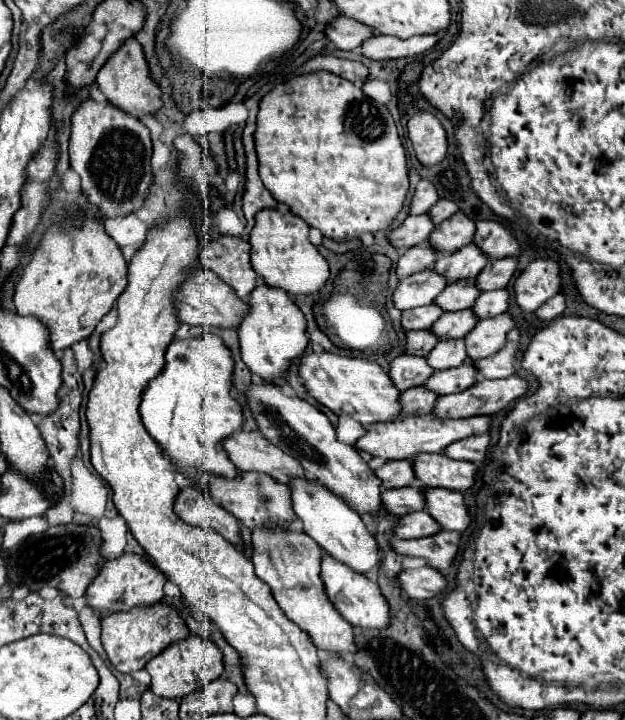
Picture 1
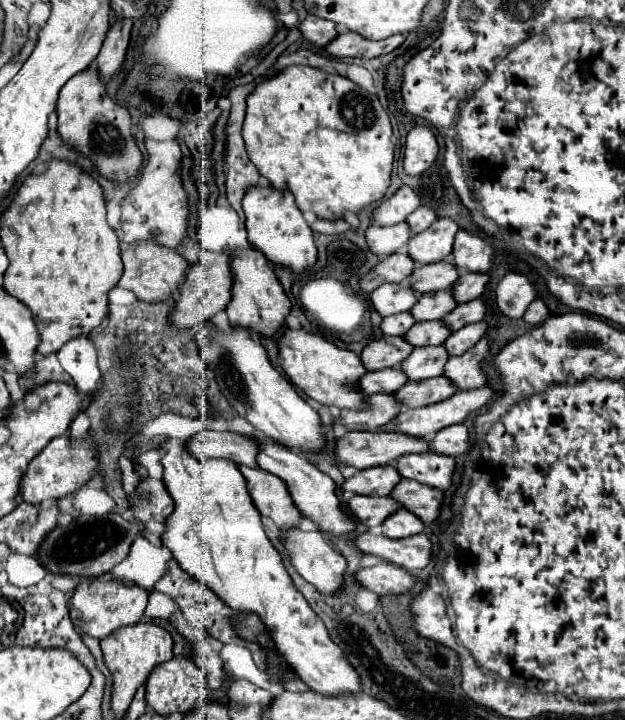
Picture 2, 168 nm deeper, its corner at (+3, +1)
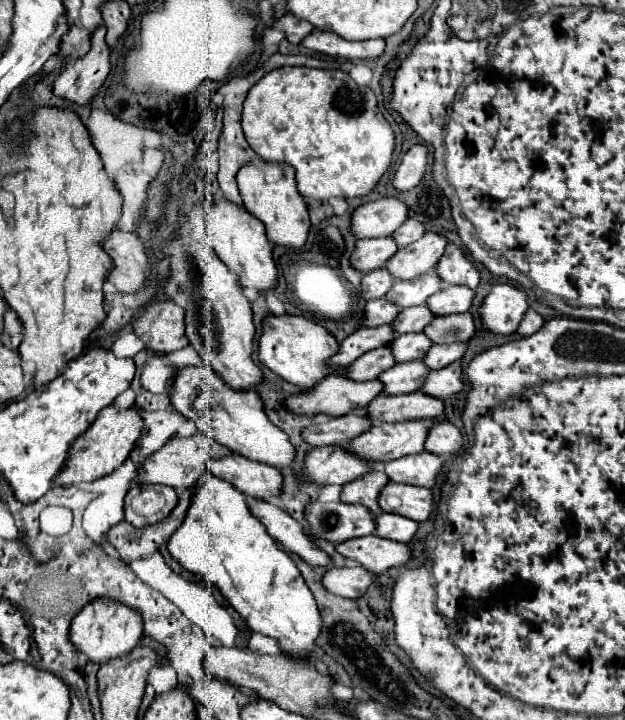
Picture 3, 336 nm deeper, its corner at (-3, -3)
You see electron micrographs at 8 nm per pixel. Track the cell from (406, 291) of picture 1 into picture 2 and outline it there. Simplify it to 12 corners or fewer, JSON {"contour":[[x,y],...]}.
{"contour":[[403,282],[371,292],[373,308],[385,318],[407,312],[417,296]]}

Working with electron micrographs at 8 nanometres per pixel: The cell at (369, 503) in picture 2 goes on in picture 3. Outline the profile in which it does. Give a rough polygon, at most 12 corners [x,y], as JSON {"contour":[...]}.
{"contour":[[313,502],[313,538],[333,544],[375,532],[359,504]]}

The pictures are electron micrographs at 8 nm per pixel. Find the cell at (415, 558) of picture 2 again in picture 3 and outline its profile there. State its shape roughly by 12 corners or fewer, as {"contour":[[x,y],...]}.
{"contour":[[375,534],[337,544],[337,552],[385,574],[411,562],[411,548]]}

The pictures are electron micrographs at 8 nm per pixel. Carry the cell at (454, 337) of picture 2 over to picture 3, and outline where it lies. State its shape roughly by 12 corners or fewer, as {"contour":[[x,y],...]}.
{"contour":[[467,342],[433,344],[423,362],[431,370],[463,358]]}

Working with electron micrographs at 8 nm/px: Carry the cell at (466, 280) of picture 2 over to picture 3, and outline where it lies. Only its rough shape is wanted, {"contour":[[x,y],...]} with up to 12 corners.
{"contour":[[443,286],[427,300],[437,316],[467,312],[475,290]]}

